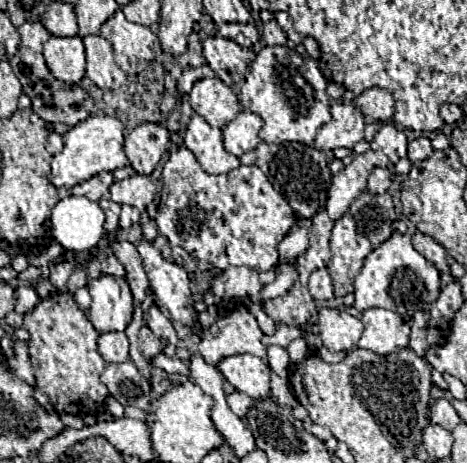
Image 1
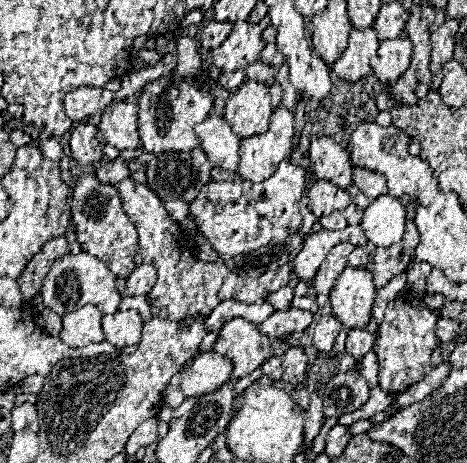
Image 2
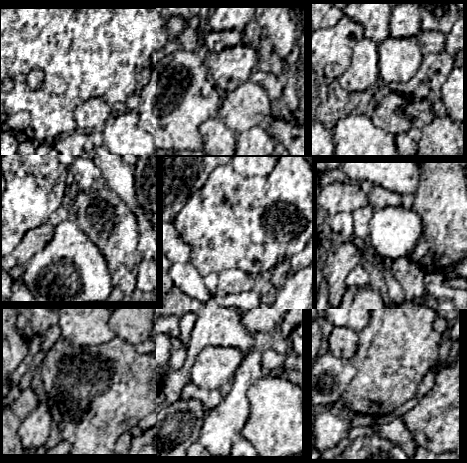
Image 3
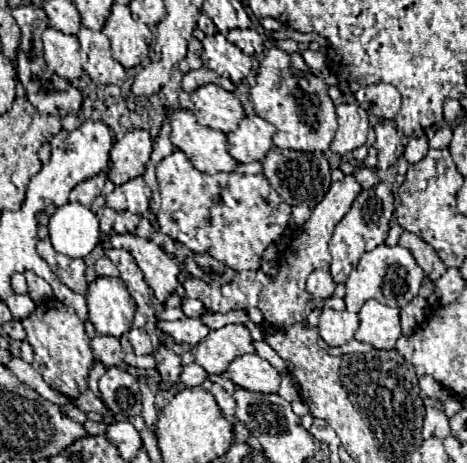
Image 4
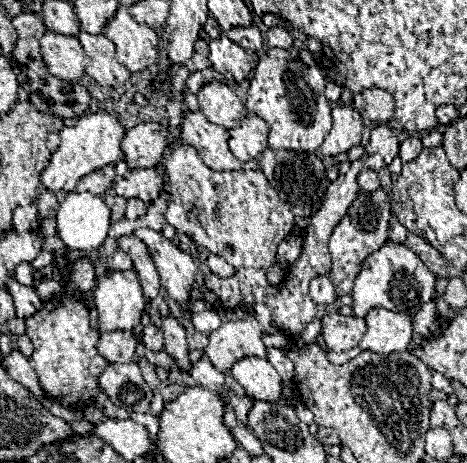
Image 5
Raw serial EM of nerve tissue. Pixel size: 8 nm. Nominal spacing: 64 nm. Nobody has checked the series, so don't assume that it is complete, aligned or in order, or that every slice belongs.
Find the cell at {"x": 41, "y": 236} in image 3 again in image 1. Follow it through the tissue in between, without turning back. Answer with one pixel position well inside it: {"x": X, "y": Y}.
{"x": 422, "y": 242}

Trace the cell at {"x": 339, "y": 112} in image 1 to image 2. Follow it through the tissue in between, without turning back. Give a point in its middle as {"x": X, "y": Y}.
{"x": 119, "y": 126}

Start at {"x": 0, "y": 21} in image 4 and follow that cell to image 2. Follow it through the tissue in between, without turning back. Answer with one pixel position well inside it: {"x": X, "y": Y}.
{"x": 441, "y": 39}

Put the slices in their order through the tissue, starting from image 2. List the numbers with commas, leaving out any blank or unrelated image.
2, 4, 5, 1, 3

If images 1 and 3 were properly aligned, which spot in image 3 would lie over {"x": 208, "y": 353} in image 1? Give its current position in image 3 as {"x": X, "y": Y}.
{"x": 249, "y": 346}

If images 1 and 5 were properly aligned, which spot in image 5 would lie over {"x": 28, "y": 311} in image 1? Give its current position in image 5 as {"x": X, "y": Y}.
{"x": 28, "y": 314}

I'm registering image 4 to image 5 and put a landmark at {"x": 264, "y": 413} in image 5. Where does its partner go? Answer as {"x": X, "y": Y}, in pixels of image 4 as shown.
{"x": 257, "y": 405}

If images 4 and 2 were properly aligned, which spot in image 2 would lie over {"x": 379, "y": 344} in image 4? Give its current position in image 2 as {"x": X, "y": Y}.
{"x": 82, "y": 346}

